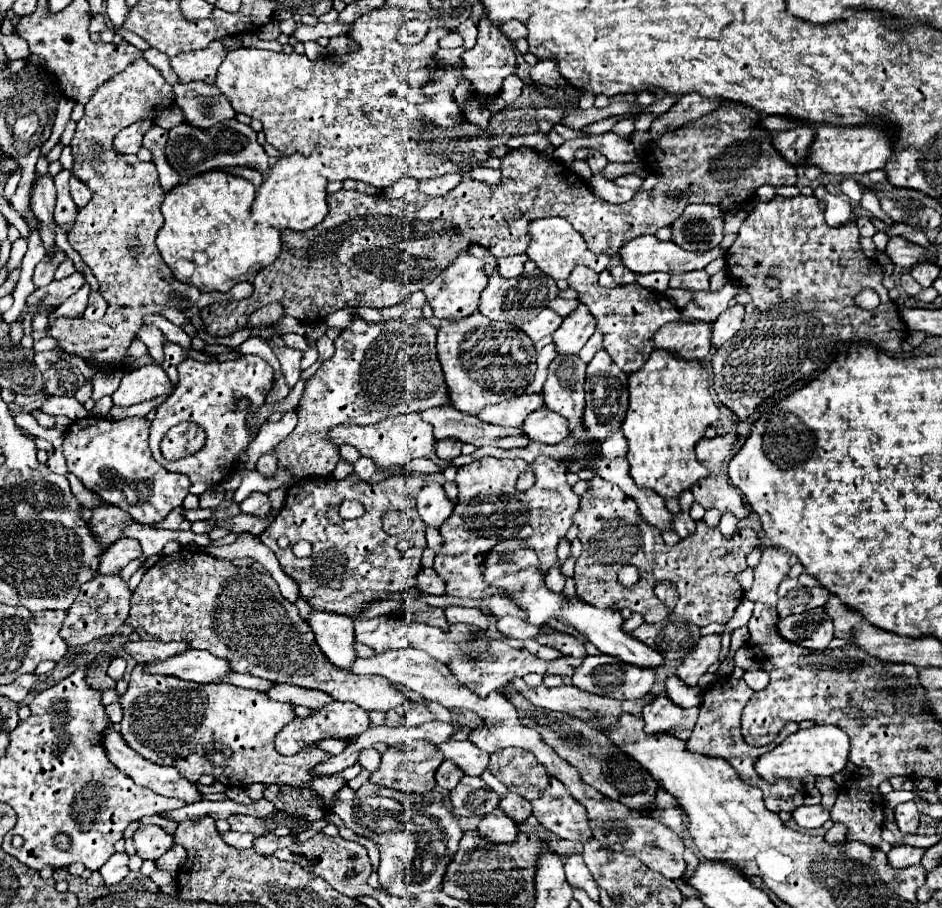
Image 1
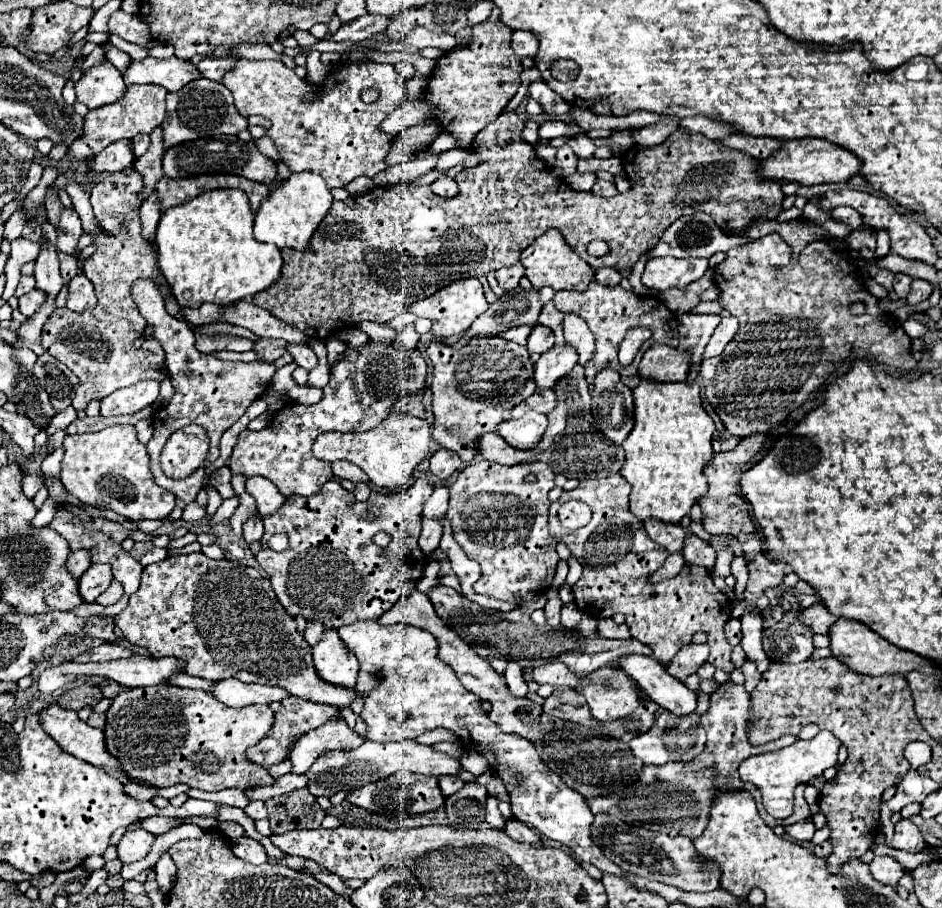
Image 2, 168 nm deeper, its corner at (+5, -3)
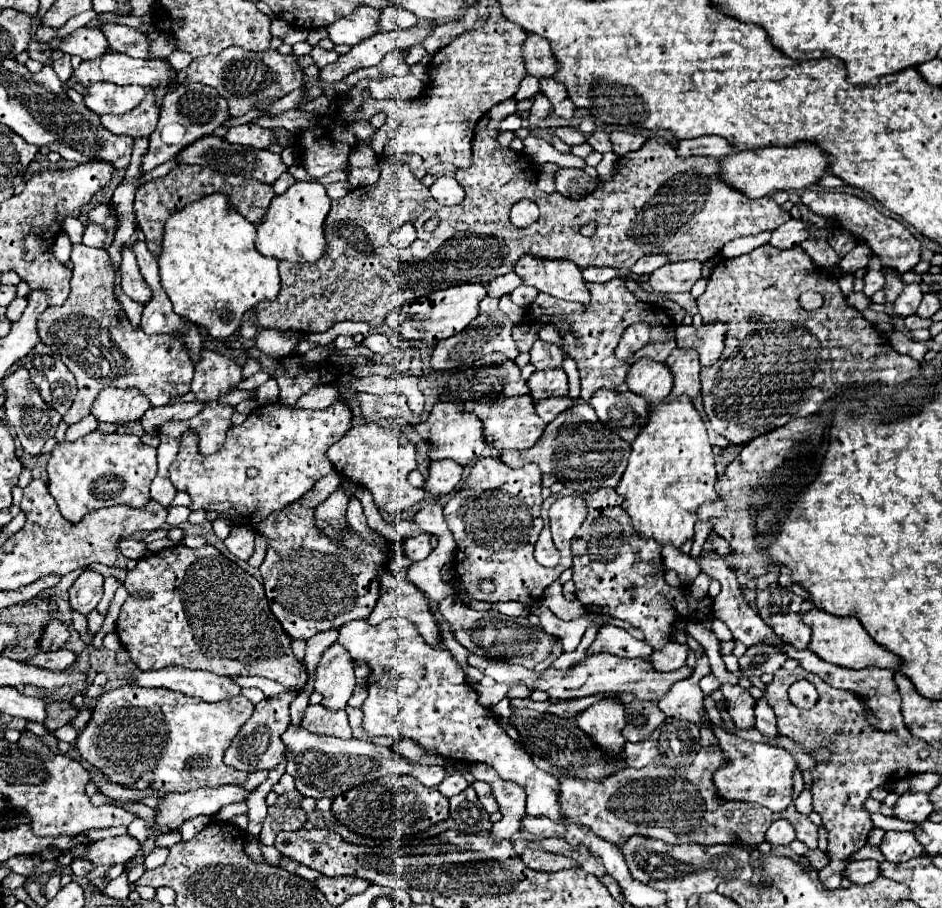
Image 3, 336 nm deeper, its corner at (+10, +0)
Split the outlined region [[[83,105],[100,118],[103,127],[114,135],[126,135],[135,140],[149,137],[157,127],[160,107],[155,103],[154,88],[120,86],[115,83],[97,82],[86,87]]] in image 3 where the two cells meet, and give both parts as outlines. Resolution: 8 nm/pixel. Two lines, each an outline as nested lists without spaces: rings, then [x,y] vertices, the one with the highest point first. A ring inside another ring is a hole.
[[[97,82],[86,87],[83,105],[95,115],[124,115],[144,99],[145,87],[120,86],[115,83]]]
[[[146,88],[144,99],[124,115],[105,114],[99,116],[103,127],[114,135],[126,135],[135,140],[149,137],[157,127],[160,107],[155,103],[154,88]]]

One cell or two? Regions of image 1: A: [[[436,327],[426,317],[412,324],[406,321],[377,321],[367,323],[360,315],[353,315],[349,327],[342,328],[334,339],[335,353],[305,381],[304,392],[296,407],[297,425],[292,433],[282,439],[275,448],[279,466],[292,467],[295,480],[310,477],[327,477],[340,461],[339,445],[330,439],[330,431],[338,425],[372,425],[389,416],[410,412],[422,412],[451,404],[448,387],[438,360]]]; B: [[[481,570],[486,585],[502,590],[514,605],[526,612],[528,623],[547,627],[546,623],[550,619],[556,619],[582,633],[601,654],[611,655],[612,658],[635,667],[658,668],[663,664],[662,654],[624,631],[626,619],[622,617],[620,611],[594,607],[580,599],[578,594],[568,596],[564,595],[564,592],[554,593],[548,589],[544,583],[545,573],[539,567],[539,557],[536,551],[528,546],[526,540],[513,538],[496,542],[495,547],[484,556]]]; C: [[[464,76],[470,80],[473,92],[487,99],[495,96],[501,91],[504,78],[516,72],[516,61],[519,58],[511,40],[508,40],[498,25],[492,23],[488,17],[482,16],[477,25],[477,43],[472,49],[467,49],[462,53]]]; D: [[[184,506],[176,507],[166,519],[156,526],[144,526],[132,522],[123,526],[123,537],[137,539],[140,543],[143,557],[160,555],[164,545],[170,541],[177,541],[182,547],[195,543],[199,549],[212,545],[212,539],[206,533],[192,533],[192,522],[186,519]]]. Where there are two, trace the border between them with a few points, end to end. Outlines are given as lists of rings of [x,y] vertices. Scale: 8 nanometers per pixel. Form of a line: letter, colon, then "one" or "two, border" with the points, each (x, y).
A: one
B: one
C: one
D: two, border (155, 527), (173, 529), (190, 530)

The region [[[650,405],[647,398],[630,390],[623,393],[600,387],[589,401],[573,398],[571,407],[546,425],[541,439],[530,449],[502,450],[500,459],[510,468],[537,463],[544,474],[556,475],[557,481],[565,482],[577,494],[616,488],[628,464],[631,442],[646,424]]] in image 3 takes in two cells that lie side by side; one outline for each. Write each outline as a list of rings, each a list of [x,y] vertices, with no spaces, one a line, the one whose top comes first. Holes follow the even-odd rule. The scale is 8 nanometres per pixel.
[[[606,387],[595,391],[589,403],[599,422],[627,442],[632,442],[646,424],[651,405],[647,398],[630,390],[623,393]]]
[[[577,397],[571,400],[571,407],[546,425],[534,446],[526,450],[502,450],[500,459],[510,468],[537,463],[544,474],[556,475],[557,481],[565,482],[574,493],[582,495],[600,488],[616,488],[626,470],[630,452],[631,442],[605,428],[589,401]]]

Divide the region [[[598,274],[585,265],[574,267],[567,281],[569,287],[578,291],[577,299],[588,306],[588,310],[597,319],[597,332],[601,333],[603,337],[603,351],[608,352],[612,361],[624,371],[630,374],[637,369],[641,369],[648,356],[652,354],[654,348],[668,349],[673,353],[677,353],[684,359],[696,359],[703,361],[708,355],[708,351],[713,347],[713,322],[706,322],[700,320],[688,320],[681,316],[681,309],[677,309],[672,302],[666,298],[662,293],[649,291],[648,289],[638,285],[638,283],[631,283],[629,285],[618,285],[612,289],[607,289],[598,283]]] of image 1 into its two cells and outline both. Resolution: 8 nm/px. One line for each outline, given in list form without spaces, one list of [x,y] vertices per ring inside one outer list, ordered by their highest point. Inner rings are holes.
[[[585,265],[574,267],[567,281],[569,287],[578,291],[577,299],[588,306],[597,319],[597,332],[603,337],[603,351],[608,352],[612,361],[630,374],[641,369],[654,350],[654,335],[665,323],[681,319],[681,309],[677,309],[662,293],[631,283],[607,289],[598,283],[598,274]]]
[[[681,316],[677,321],[670,321],[665,323],[654,335],[654,347],[658,349],[668,349],[673,353],[677,353],[684,359],[696,359],[703,361],[708,355],[708,351],[713,347],[713,322],[706,322],[700,320],[688,320]]]

